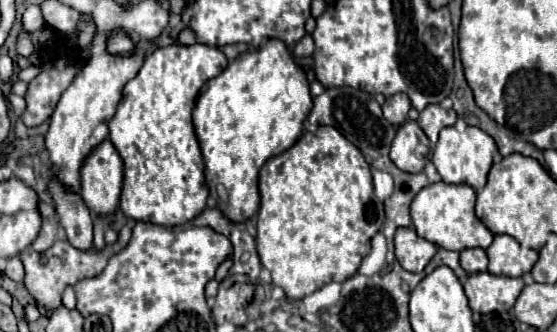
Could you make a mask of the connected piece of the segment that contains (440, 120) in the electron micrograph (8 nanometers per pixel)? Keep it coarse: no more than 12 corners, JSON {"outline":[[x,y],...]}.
{"outline":[[428,105],[418,125],[432,145],[444,127],[456,123],[456,111]]}

